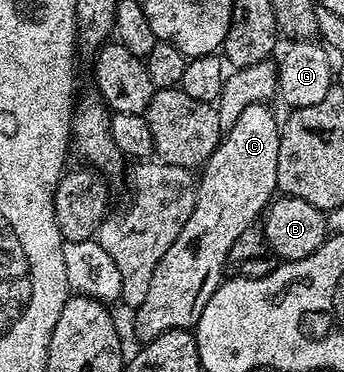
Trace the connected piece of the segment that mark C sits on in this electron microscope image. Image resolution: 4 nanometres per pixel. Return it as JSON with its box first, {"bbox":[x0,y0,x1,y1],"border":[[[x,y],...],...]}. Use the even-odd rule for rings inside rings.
{"bbox":[134,103,281,342],"border":[[[267,103],[246,107],[241,115],[238,115],[231,129],[226,130],[213,155],[202,166],[203,174],[200,172],[197,177],[193,215],[189,215],[189,223],[181,227],[181,235],[177,235],[173,247],[165,251],[161,263],[157,263],[157,271],[153,271],[153,280],[149,292],[145,295],[145,303],[141,303],[139,308],[134,310],[135,333],[140,337],[140,342],[149,342],[165,331],[194,330],[197,319],[201,319],[201,311],[205,311],[205,303],[213,299],[213,291],[217,291],[217,287],[225,279],[227,256],[233,243],[246,228],[256,224],[257,218],[276,196],[281,121],[280,118],[275,118],[275,113],[270,107]]]}

